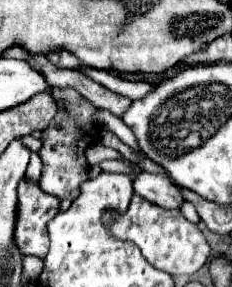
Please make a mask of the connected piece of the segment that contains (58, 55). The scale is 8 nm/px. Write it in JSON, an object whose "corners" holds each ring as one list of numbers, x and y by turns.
{"corners":[[66,49,48,53,48,59,50,59,50,63,54,63,56,67,66,67,66,69,78,69,78,65,80,65,80,61,76,59,76,55,70,53,70,51,66,51]]}

